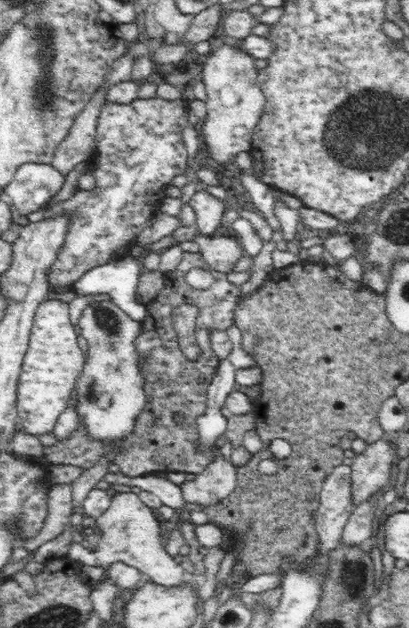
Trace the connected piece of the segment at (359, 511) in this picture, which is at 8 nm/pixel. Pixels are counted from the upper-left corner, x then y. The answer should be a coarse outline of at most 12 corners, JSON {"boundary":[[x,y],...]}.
{"boundary":[[364,500],[349,515],[341,542],[369,547],[374,507]]}

